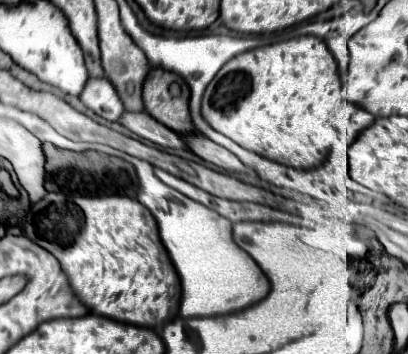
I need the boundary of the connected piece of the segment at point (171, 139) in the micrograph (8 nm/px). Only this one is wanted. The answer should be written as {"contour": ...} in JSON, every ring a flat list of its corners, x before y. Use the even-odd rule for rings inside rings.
{"contour":[[124,112,118,122,122,126,126,126,130,132,134,132,140,138,146,138,158,146,164,148,182,148,180,138,166,126,162,126,158,120,150,118,150,114,146,112]]}

